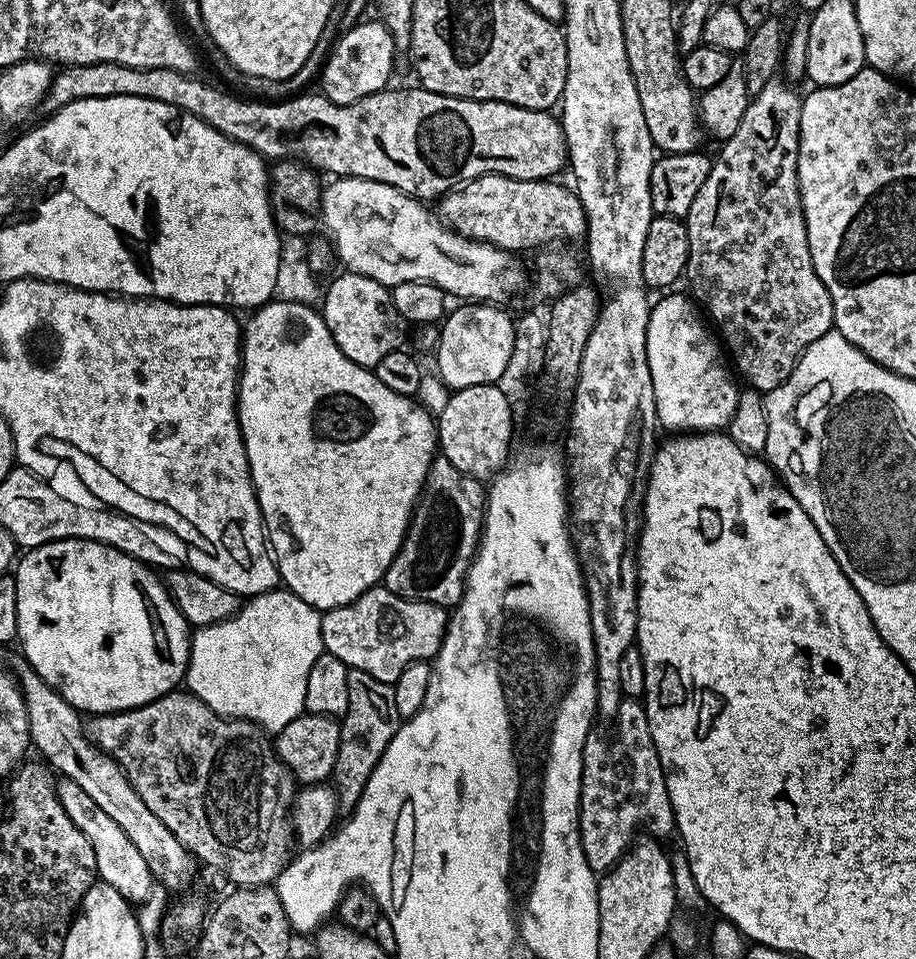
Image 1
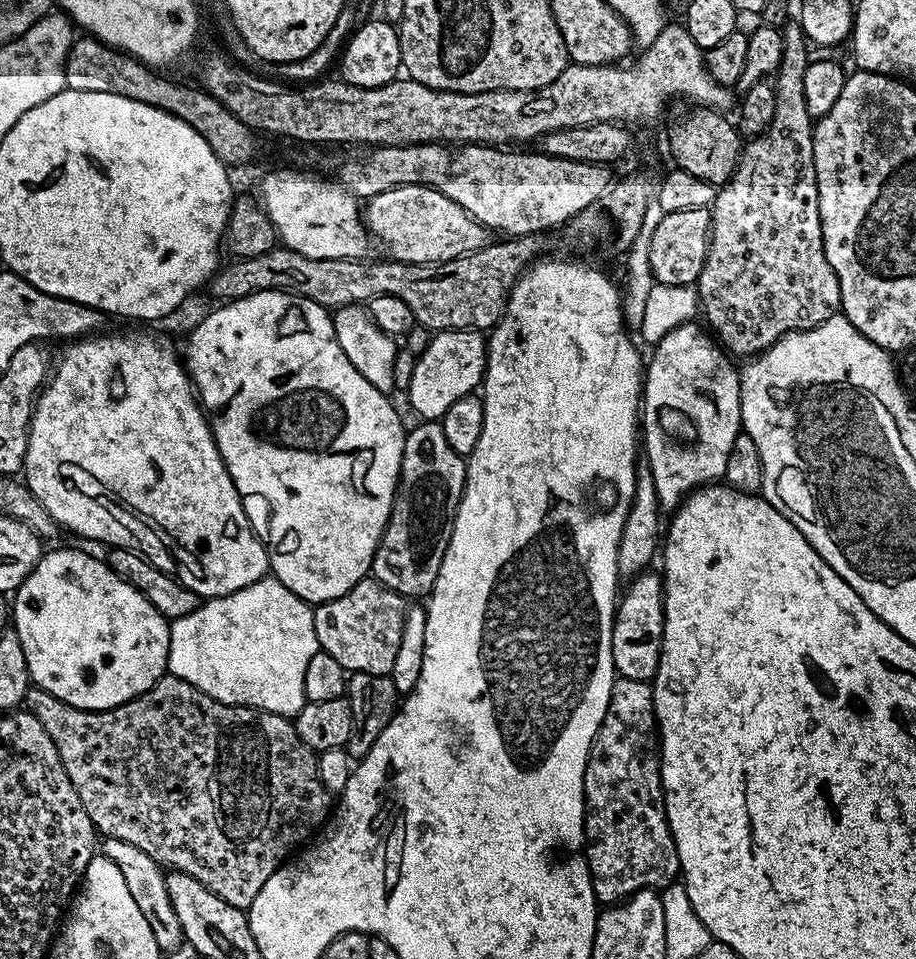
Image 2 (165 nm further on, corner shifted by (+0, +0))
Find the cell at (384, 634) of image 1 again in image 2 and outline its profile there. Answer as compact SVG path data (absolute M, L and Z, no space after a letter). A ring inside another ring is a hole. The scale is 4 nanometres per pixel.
M362 579L346 594L315 605L312 617L319 651L338 658L349 673L387 676L398 654L398 642L402 642L405 608L405 597L387 588L383 580Z

